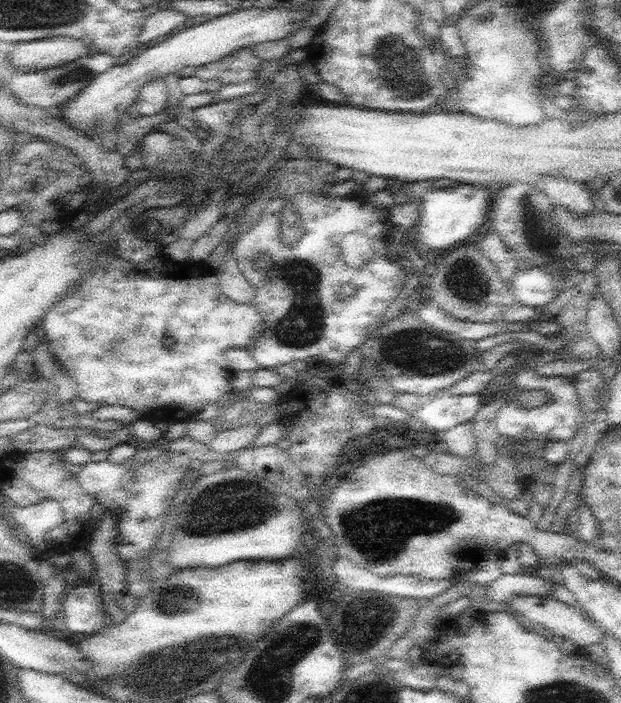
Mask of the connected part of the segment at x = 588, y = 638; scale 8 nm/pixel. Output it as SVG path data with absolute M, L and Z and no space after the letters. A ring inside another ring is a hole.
M515 596L507 606L513 606L517 614L525 616L529 622L541 624L543 628L553 630L555 640L571 640L577 648L591 646L591 644L601 644L605 640L605 632L591 620L579 614L579 610L555 600L553 596Z

